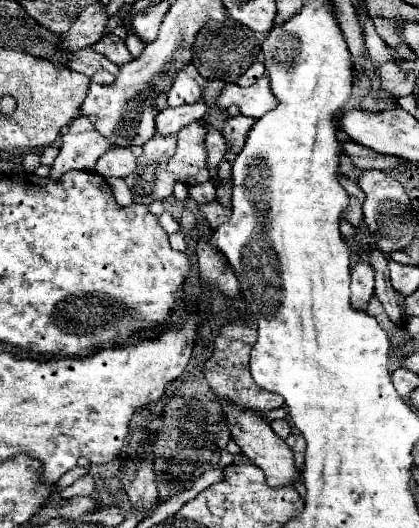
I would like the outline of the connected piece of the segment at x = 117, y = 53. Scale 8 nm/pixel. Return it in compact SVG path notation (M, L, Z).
M112 33L106 35L102 41L94 43L92 49L94 49L96 53L106 55L106 57L108 57L112 63L116 63L116 65L124 65L124 63L132 61L132 55L130 55L130 51L126 49L124 39L116 37L116 35L112 35Z

